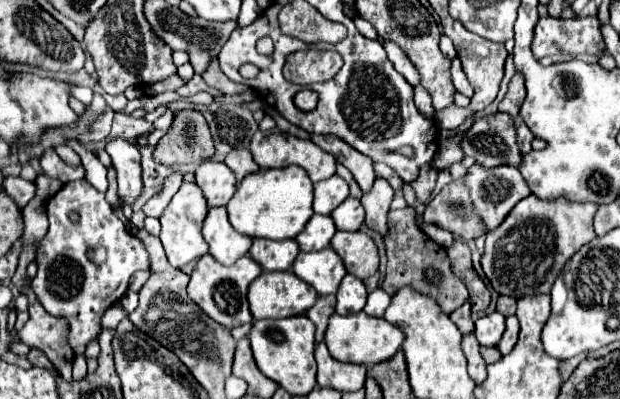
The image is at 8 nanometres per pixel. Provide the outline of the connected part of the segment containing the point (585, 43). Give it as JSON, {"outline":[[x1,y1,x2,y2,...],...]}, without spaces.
{"outline":[[540,17,534,27,532,51,538,59,554,53,600,53,604,41,600,35,600,21,596,17,554,21,552,17]]}

